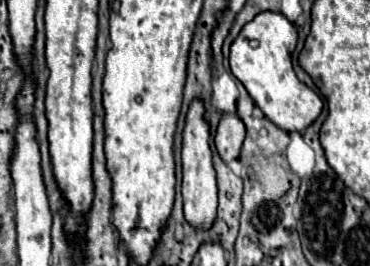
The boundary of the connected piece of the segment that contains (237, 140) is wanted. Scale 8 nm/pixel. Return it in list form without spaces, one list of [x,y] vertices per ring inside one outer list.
[[[237,113],[223,115],[215,133],[215,145],[225,163],[239,157],[243,139],[245,139],[245,125],[239,119],[239,115]]]

